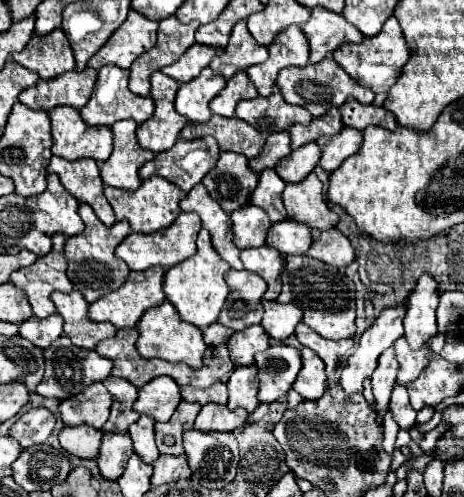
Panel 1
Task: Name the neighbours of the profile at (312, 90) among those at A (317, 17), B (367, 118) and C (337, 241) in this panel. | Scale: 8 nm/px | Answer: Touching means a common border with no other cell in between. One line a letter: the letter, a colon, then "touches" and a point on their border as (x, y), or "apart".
A: touches (320, 60)
B: touches (357, 100)
C: apart

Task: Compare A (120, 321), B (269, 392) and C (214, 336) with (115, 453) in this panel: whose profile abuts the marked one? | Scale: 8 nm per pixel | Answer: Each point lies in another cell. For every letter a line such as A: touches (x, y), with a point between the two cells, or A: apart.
A: apart
B: apart
C: apart

